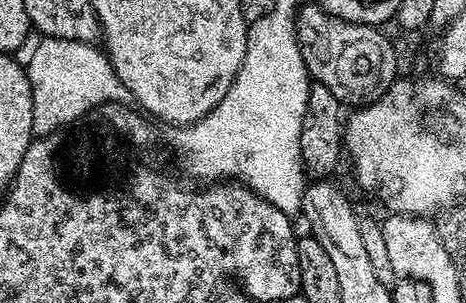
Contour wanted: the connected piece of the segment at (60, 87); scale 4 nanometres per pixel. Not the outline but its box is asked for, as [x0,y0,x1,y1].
[27,36,126,136]

